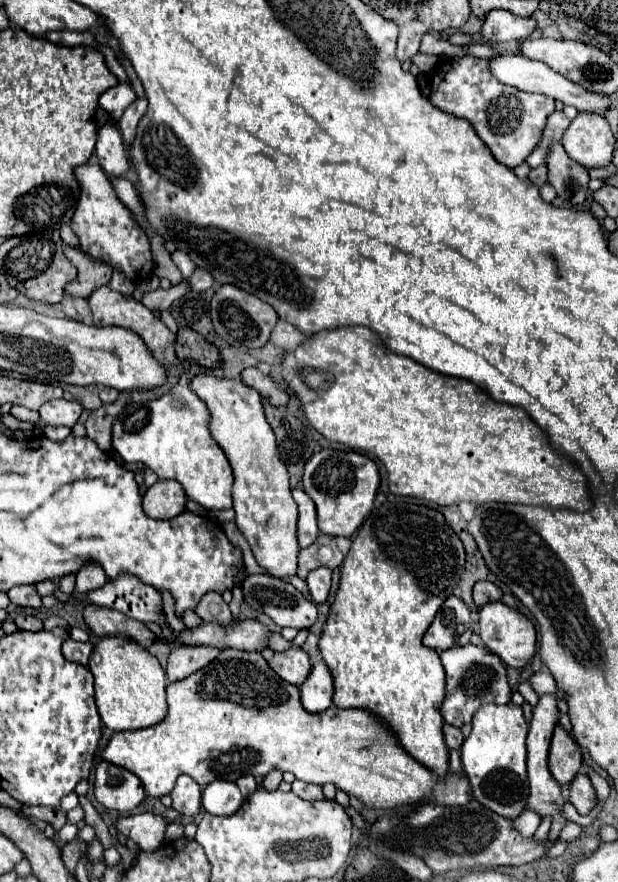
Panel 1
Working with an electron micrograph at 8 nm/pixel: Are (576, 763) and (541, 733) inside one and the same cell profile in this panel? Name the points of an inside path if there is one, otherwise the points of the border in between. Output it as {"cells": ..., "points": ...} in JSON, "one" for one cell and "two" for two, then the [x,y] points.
{"cells":"two","points":[[559,724],[555,726],[553,732],[548,765],[550,766],[553,778],[565,788]]}

